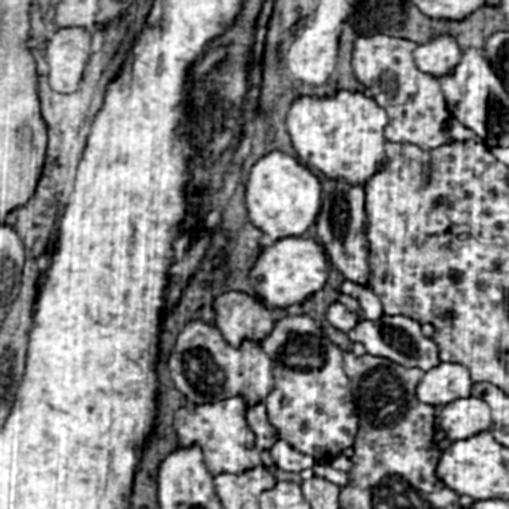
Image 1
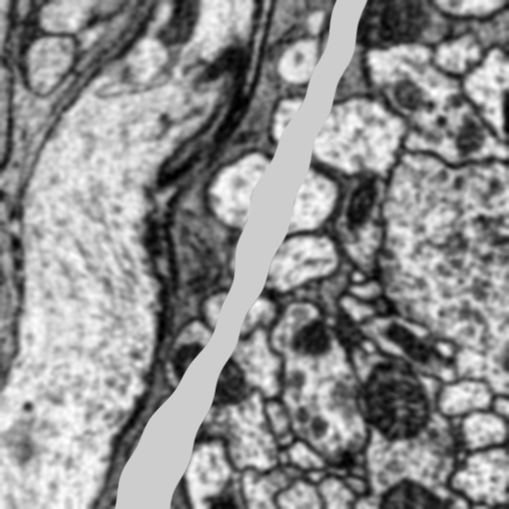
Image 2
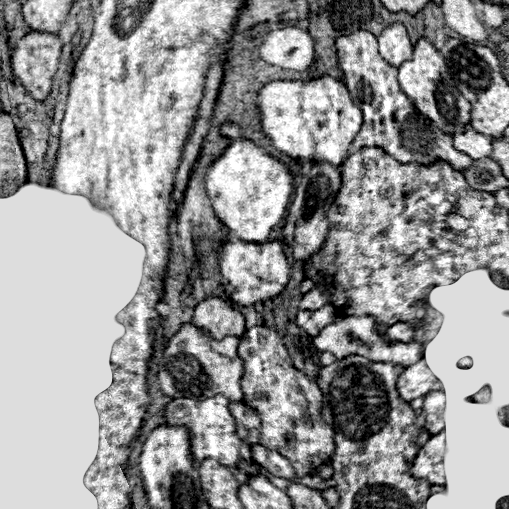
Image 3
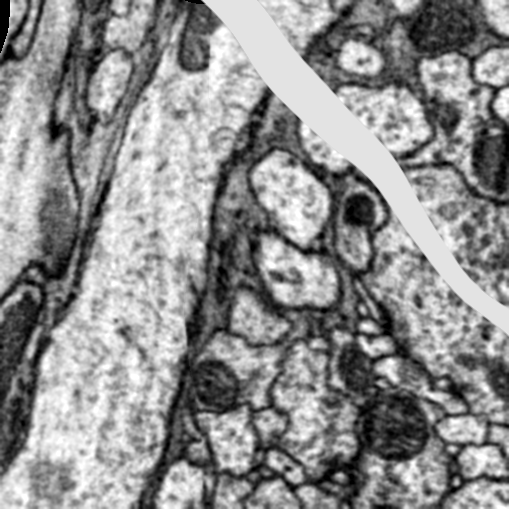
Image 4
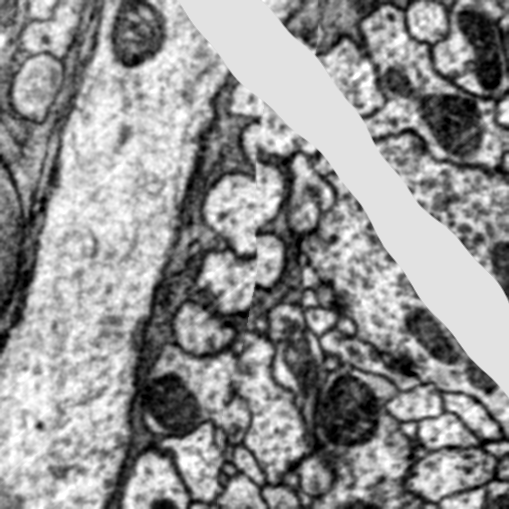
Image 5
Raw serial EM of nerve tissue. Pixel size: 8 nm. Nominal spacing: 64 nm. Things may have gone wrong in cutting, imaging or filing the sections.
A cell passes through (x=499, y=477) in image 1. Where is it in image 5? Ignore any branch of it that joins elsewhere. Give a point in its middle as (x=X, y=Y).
(x=443, y=474)

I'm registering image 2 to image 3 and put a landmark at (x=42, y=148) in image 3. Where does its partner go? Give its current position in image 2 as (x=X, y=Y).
(x=32, y=132)

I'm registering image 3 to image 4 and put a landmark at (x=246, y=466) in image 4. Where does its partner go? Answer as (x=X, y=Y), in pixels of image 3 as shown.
(x=230, y=452)

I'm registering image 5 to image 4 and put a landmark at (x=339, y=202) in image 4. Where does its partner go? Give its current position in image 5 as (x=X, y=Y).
(x=294, y=189)

